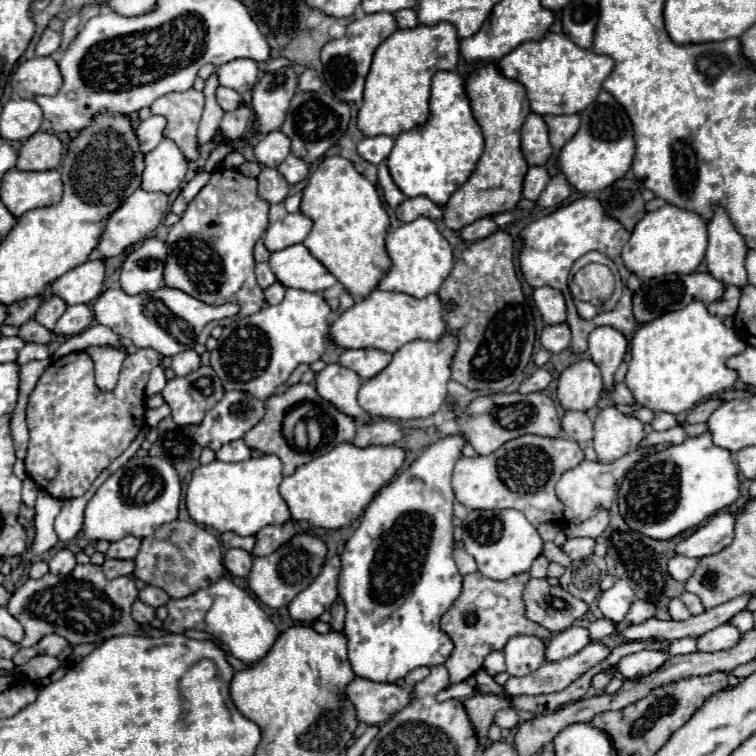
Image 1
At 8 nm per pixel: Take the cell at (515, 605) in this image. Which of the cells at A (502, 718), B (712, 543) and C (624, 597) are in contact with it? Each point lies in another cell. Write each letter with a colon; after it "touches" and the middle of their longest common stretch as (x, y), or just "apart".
A: apart
B: apart
C: apart

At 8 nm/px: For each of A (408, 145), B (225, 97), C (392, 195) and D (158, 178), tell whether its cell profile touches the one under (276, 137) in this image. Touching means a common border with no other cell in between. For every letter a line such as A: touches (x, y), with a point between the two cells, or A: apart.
A: apart
B: apart
C: apart
D: apart

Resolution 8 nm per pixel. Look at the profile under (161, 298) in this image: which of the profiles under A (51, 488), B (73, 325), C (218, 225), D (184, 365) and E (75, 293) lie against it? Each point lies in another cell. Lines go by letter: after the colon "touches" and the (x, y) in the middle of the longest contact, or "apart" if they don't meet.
A: touches (153, 349)
B: touches (93, 313)
C: touches (204, 301)
D: touches (182, 351)
E: touches (97, 296)

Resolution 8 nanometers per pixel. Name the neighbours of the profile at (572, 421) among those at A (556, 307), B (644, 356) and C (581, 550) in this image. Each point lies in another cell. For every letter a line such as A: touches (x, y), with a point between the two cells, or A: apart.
A: apart
B: apart
C: apart

